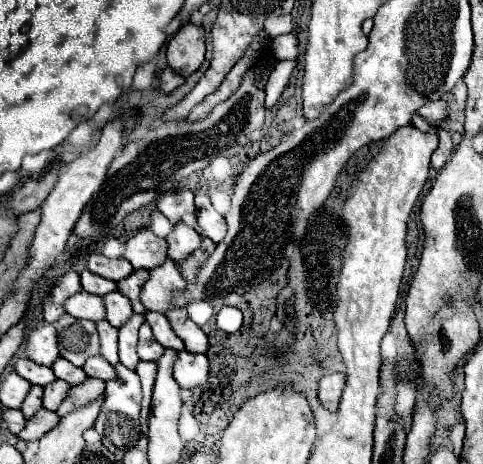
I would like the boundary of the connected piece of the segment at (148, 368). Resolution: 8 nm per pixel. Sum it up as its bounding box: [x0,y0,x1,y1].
[136,361,156,415]

